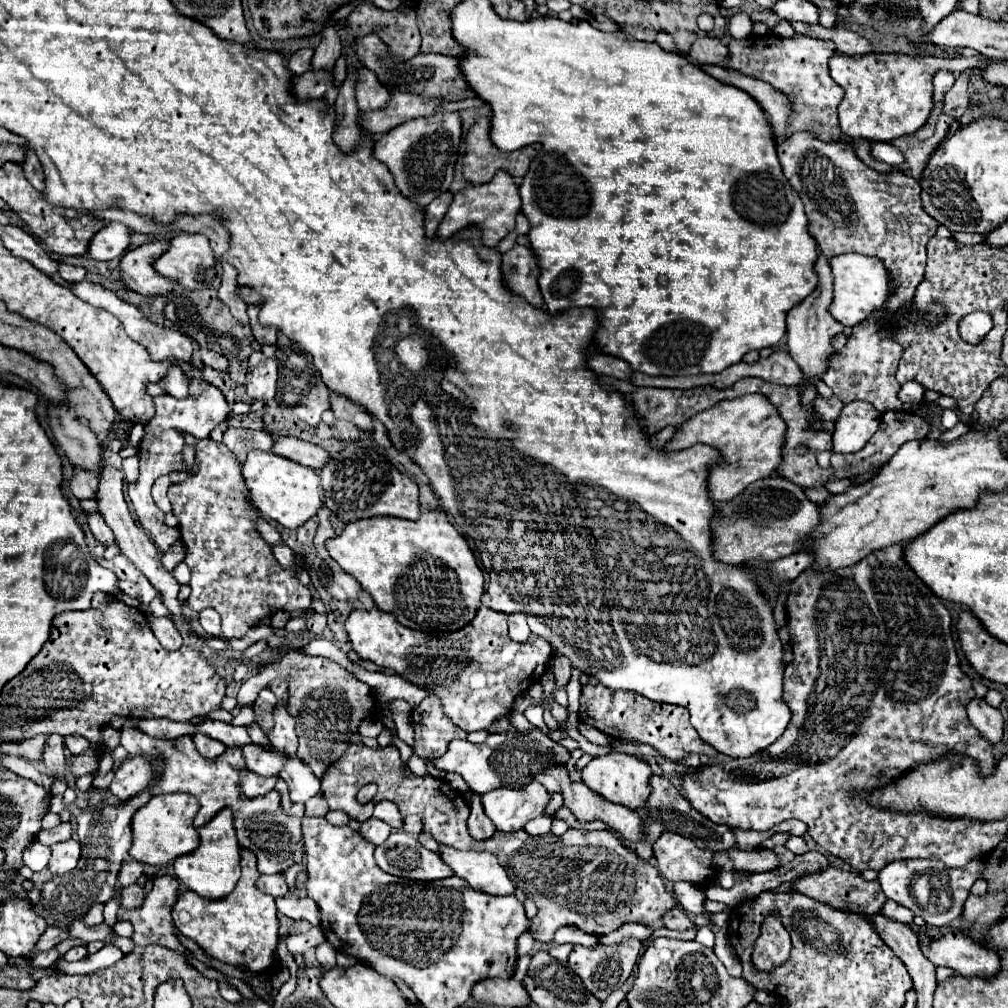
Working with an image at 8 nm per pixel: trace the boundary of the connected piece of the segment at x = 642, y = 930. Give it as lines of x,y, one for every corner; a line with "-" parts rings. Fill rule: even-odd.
623,925
621,929
617,929
615,933
607,935
607,937
601,937
599,941
601,943
619,943
623,937
637,937
641,941
649,939
653,935
653,929
651,927
645,927
645,925

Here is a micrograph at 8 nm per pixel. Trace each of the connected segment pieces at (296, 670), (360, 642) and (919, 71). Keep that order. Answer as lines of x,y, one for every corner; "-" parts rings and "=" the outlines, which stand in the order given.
287,647
287,653
281,657
279,663
264,666
257,675
249,677
241,685
235,711
239,711
243,705
254,703
260,690
265,687
265,681
271,679
289,681
287,707
297,721
297,735
299,735
297,757
303,763
307,763
317,777
321,777
325,769
337,761
339,755
343,755
343,751
347,749
347,739
353,733
357,733
361,719
377,715
375,697
363,681
355,679
347,669
343,669
335,661
325,657
309,657
297,647
=
481,605
475,621
467,625
467,629
461,629
459,633
447,633
443,637
427,637
427,633
419,633
413,629
407,629
399,625
391,613
383,613
381,609
353,609
345,621
345,631
351,641
353,651
361,659
373,661
377,667
391,669
403,679
411,681
413,685
431,689
433,695
437,695
443,701
445,715
463,731
481,731
487,729
497,717
507,715
513,707
513,701
519,693
525,693
533,683
539,681
541,673
549,669
551,661
551,643
543,637
537,637
531,633
531,637
523,643
513,641
507,633
507,615
495,613
493,609
=
873,53
867,57
831,57
829,73
845,89
843,105
839,105
841,131
851,139
883,141
889,143
897,137
915,133
931,115
933,109
933,75
937,69
949,69
953,73
965,69
984,69
987,63
979,56
955,57
955,59
911,59
907,55

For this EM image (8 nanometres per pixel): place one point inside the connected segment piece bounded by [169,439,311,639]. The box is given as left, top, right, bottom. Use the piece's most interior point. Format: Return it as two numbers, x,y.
232,570

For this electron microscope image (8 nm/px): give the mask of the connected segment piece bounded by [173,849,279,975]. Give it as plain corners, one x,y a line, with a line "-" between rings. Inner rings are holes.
241,849
241,879
231,895
219,901
209,901
193,891
187,891
173,907
173,921
181,935
193,939
213,959
239,969
249,969
255,975
267,973
267,969
275,963
275,947
279,939
275,899
255,889
257,877
259,871
255,855

